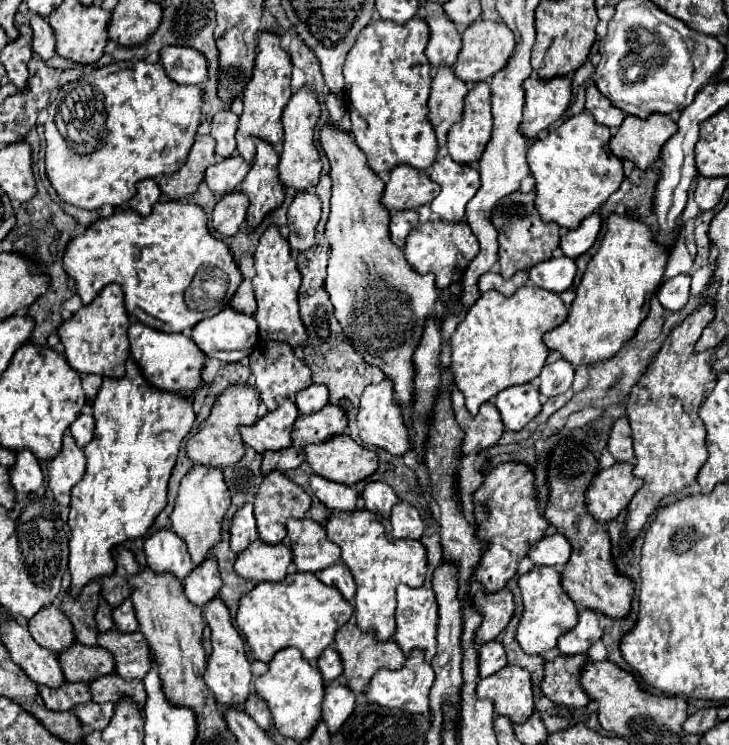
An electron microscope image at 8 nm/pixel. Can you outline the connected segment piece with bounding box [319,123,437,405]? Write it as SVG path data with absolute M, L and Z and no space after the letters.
M335 123L323 125L319 133L321 147L331 163L331 181L333 181L333 195L331 195L331 215L325 227L325 239L331 245L329 265L327 265L327 279L325 289L331 297L335 307L335 317L339 319L345 335L349 337L351 345L363 359L371 365L377 365L395 387L395 401L399 405L407 405L413 401L413 351L421 339L423 323L427 317L435 317L435 277L431 273L417 273L405 259L403 251L391 243L389 239L389 211L381 205L379 197L383 193L385 183L367 167L365 153L355 145L353 137L343 131Z

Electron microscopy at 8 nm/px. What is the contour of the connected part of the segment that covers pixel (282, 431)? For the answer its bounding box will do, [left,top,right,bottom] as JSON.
[239,399,297,453]

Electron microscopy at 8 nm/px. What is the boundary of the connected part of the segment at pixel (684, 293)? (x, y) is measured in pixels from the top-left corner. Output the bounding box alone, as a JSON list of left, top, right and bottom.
[657,275,691,311]

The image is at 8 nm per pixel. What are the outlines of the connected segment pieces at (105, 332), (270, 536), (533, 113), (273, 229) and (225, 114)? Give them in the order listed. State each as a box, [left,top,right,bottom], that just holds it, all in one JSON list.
[[57,283,129,377],[253,471,311,545],[521,77,571,137],[253,225,307,347],[211,109,239,157]]

